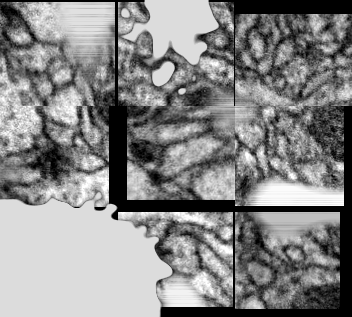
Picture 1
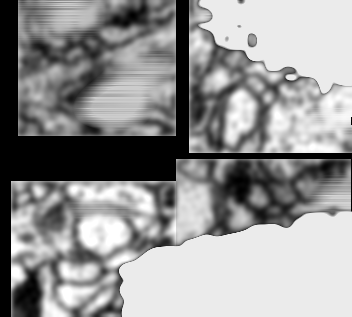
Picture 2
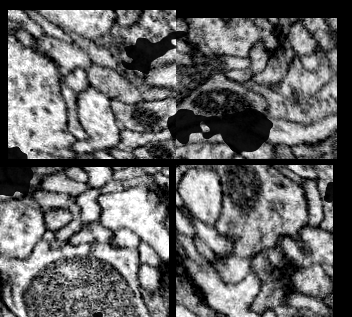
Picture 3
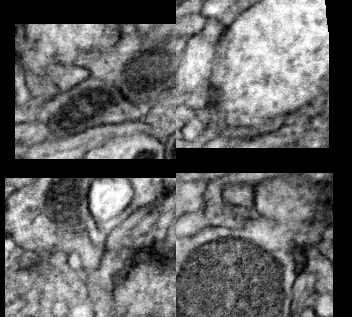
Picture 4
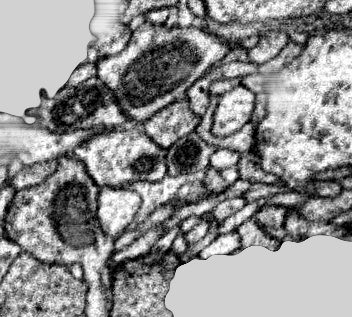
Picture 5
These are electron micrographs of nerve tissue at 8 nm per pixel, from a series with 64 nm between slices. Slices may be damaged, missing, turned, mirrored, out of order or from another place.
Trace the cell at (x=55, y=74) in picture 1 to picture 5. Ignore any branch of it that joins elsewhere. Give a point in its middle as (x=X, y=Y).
(x=256, y=83)

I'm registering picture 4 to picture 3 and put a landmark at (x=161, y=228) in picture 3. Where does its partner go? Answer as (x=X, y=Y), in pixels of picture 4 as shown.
(x=169, y=223)

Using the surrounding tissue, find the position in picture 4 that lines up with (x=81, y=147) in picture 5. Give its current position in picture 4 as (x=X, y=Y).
(x=81, y=151)

